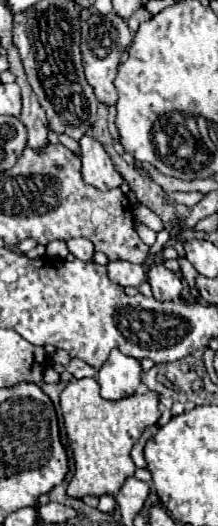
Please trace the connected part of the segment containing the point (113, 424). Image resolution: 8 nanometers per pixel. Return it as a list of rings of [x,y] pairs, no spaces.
[[[96,378],[72,380],[60,394],[60,406],[64,416],[66,434],[72,442],[76,472],[68,484],[68,496],[116,496],[128,476],[134,476],[136,466],[130,458],[132,446],[142,432],[156,424],[160,418],[158,394],[154,390],[146,394],[132,394],[122,400],[104,400],[100,396]]]

